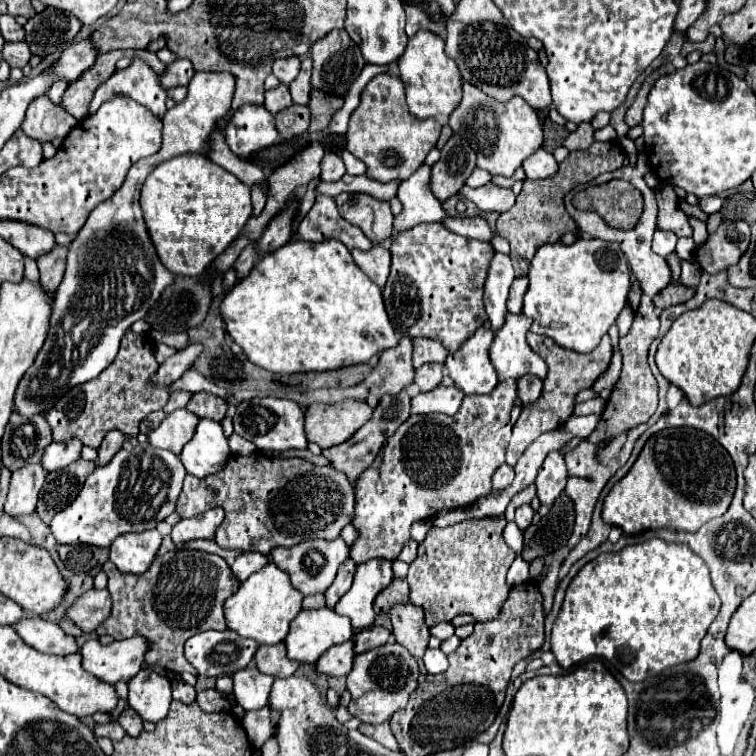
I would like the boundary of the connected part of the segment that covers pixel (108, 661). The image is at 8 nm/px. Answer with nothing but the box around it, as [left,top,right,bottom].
[81,637,147,685]

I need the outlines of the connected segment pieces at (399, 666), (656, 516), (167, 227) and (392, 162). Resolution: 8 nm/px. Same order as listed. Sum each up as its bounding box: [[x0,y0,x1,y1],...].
[[347,641,419,725],[603,429,735,535],[139,153,251,277],[345,75,441,183]]

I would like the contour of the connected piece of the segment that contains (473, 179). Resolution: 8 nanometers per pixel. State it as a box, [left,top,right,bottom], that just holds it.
[465,169,491,187]

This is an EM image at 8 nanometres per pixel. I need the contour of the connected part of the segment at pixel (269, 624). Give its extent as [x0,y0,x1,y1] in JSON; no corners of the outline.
[225,561,303,645]

